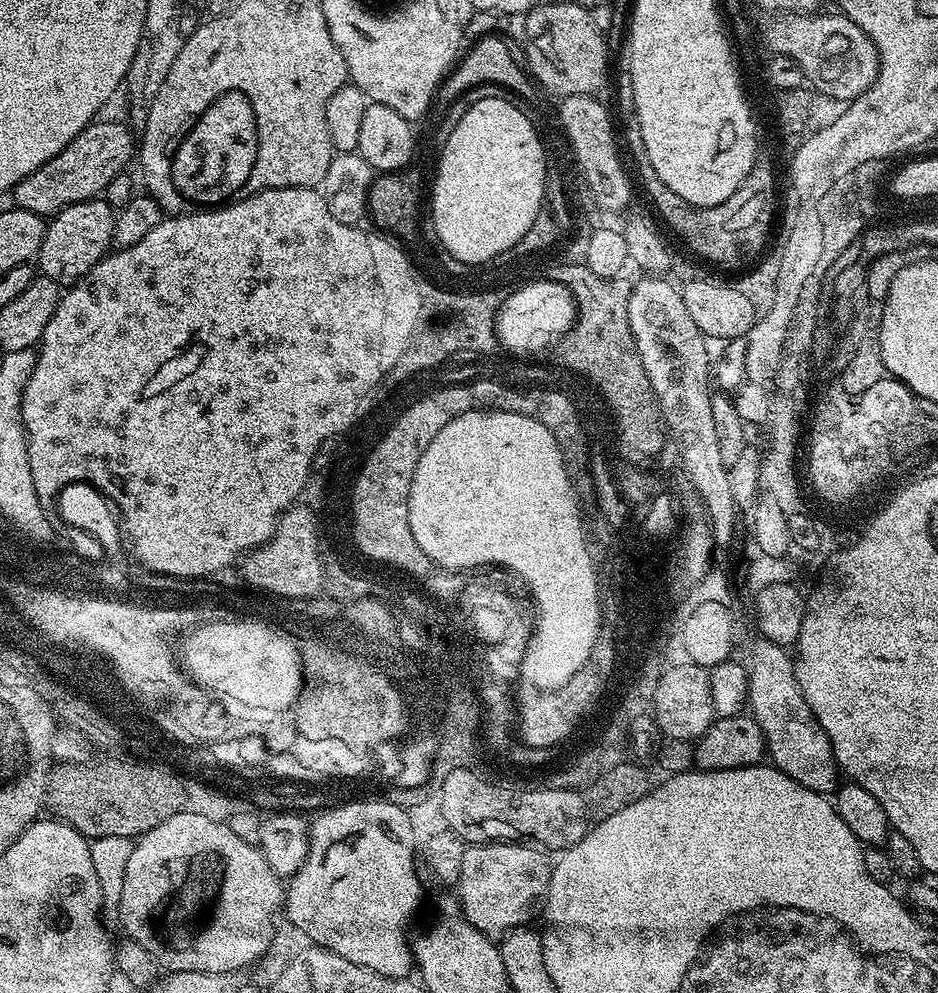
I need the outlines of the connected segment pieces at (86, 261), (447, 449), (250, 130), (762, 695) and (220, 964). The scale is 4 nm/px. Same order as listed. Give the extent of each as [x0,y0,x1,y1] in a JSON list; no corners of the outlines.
[[39,198,117,282],[408,410,601,691],[168,108,260,214],[747,638,840,794],[120,811,286,974]]

